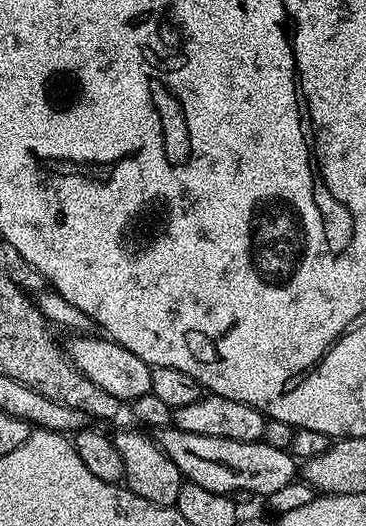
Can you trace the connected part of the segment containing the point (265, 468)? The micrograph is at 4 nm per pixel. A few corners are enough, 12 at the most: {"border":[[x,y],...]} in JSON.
{"border":[[158,431],[184,479],[228,496],[270,496],[296,459],[262,440]]}

